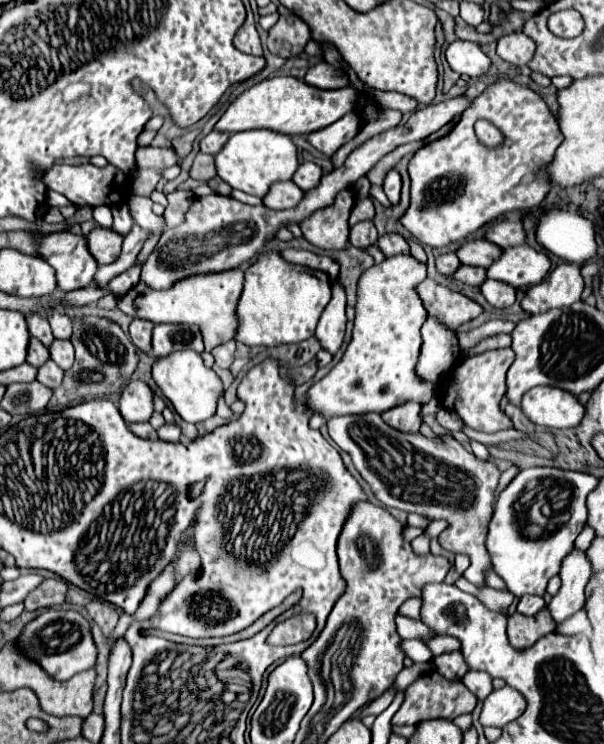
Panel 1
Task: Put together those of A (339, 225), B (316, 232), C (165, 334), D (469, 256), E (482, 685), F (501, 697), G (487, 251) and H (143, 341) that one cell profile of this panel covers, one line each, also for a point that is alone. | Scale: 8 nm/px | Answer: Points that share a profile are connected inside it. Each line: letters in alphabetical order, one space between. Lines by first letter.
A B
C
D G
E
F
H

